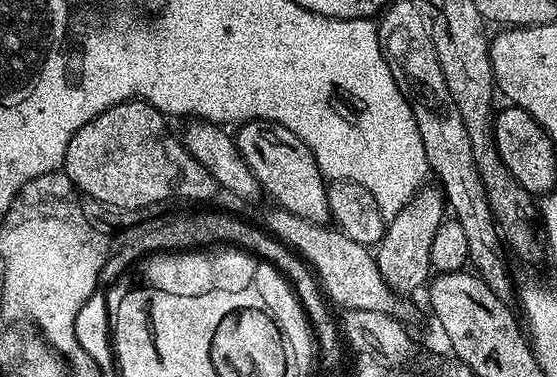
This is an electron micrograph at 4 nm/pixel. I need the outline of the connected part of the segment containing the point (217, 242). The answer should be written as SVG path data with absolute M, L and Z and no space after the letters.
M164 212L161 217L151 217L134 226L133 232L123 241L123 246L116 248L108 257L105 267L101 267L100 282L114 283L134 265L138 265L143 258L152 254L170 253L172 251L205 250L208 247L234 247L246 250L255 257L267 261L287 278L290 286L295 291L296 297L304 313L309 318L311 328L319 325L319 332L313 335L314 340L323 337L323 341L335 341L335 353L345 353L345 342L341 336L337 317L334 317L332 306L329 304L314 272L309 268L302 257L292 250L277 237L242 221L239 217L230 217L227 213L171 213Z

